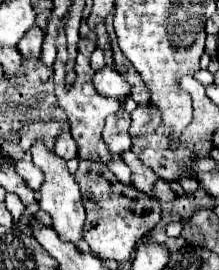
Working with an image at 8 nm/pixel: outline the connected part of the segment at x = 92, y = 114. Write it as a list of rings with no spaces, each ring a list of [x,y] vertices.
[[[64,17],[60,19],[60,29],[58,29],[58,43],[56,43],[58,55],[54,61],[54,81],[56,81],[56,97],[60,107],[66,111],[70,127],[72,127],[72,137],[78,145],[78,155],[80,159],[90,159],[92,155],[98,155],[102,163],[110,163],[112,155],[108,151],[108,147],[102,141],[102,129],[104,129],[104,121],[108,115],[116,113],[120,109],[120,101],[116,99],[108,99],[100,93],[96,93],[94,85],[92,85],[92,77],[94,77],[94,69],[90,67],[90,55],[96,49],[96,43],[90,39],[82,39],[78,41],[78,55],[76,55],[76,81],[72,81],[72,85],[68,85],[68,89],[64,89],[64,63],[68,61],[68,53],[66,53],[66,41],[64,41]]]

